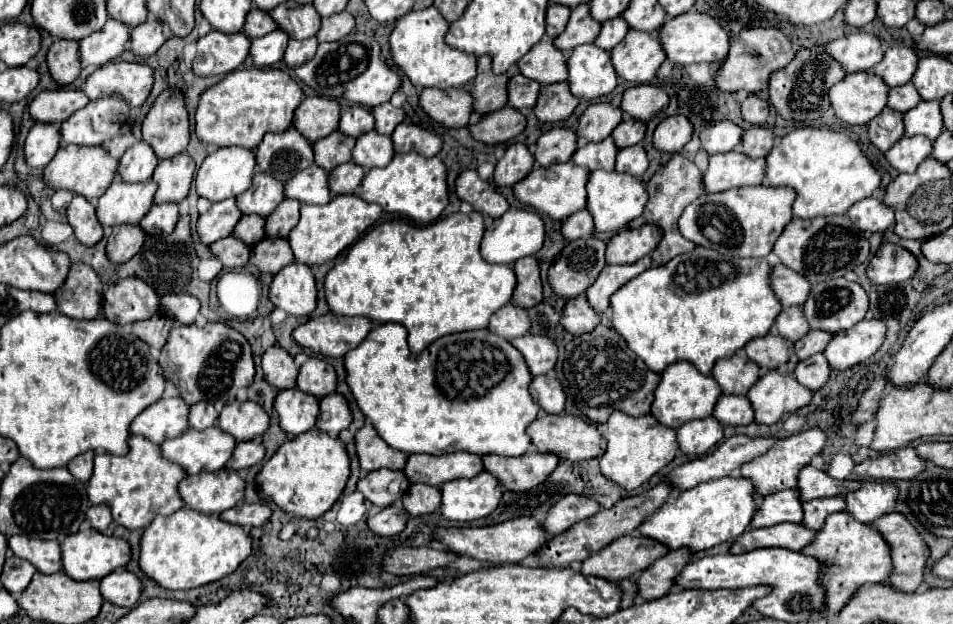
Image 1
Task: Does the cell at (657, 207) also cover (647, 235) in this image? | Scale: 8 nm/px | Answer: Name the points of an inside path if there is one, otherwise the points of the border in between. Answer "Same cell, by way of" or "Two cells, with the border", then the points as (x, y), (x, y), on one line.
Two cells, with the border (628, 226), (635, 228), (639, 227), (640, 224), (655, 224), (663, 230), (662, 241), (651, 255)

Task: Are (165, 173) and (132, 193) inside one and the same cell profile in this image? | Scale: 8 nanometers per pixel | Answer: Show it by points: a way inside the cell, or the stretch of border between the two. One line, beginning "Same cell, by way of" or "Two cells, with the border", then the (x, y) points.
Two cells, with the border (153, 179), (156, 181), (156, 184), (158, 184), (158, 191), (156, 192), (154, 198), (155, 203)

